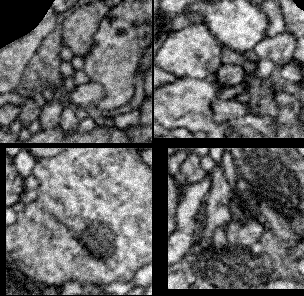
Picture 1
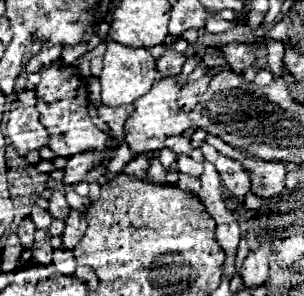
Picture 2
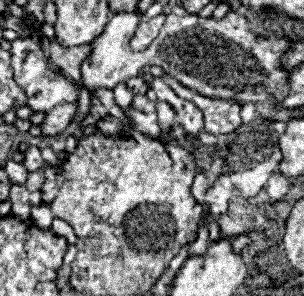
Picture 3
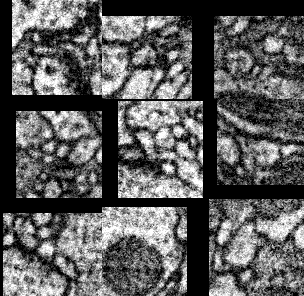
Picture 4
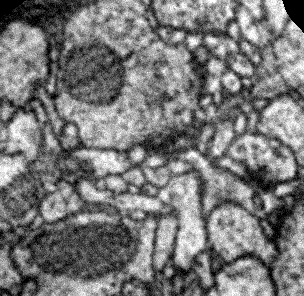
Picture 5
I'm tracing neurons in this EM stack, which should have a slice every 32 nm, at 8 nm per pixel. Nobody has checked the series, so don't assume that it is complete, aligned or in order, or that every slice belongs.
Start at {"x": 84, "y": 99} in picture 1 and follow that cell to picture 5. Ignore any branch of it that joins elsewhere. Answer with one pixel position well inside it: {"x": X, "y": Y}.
{"x": 222, "y": 136}

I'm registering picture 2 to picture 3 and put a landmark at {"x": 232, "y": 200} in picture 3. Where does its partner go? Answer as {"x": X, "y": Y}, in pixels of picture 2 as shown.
{"x": 274, "y": 262}

